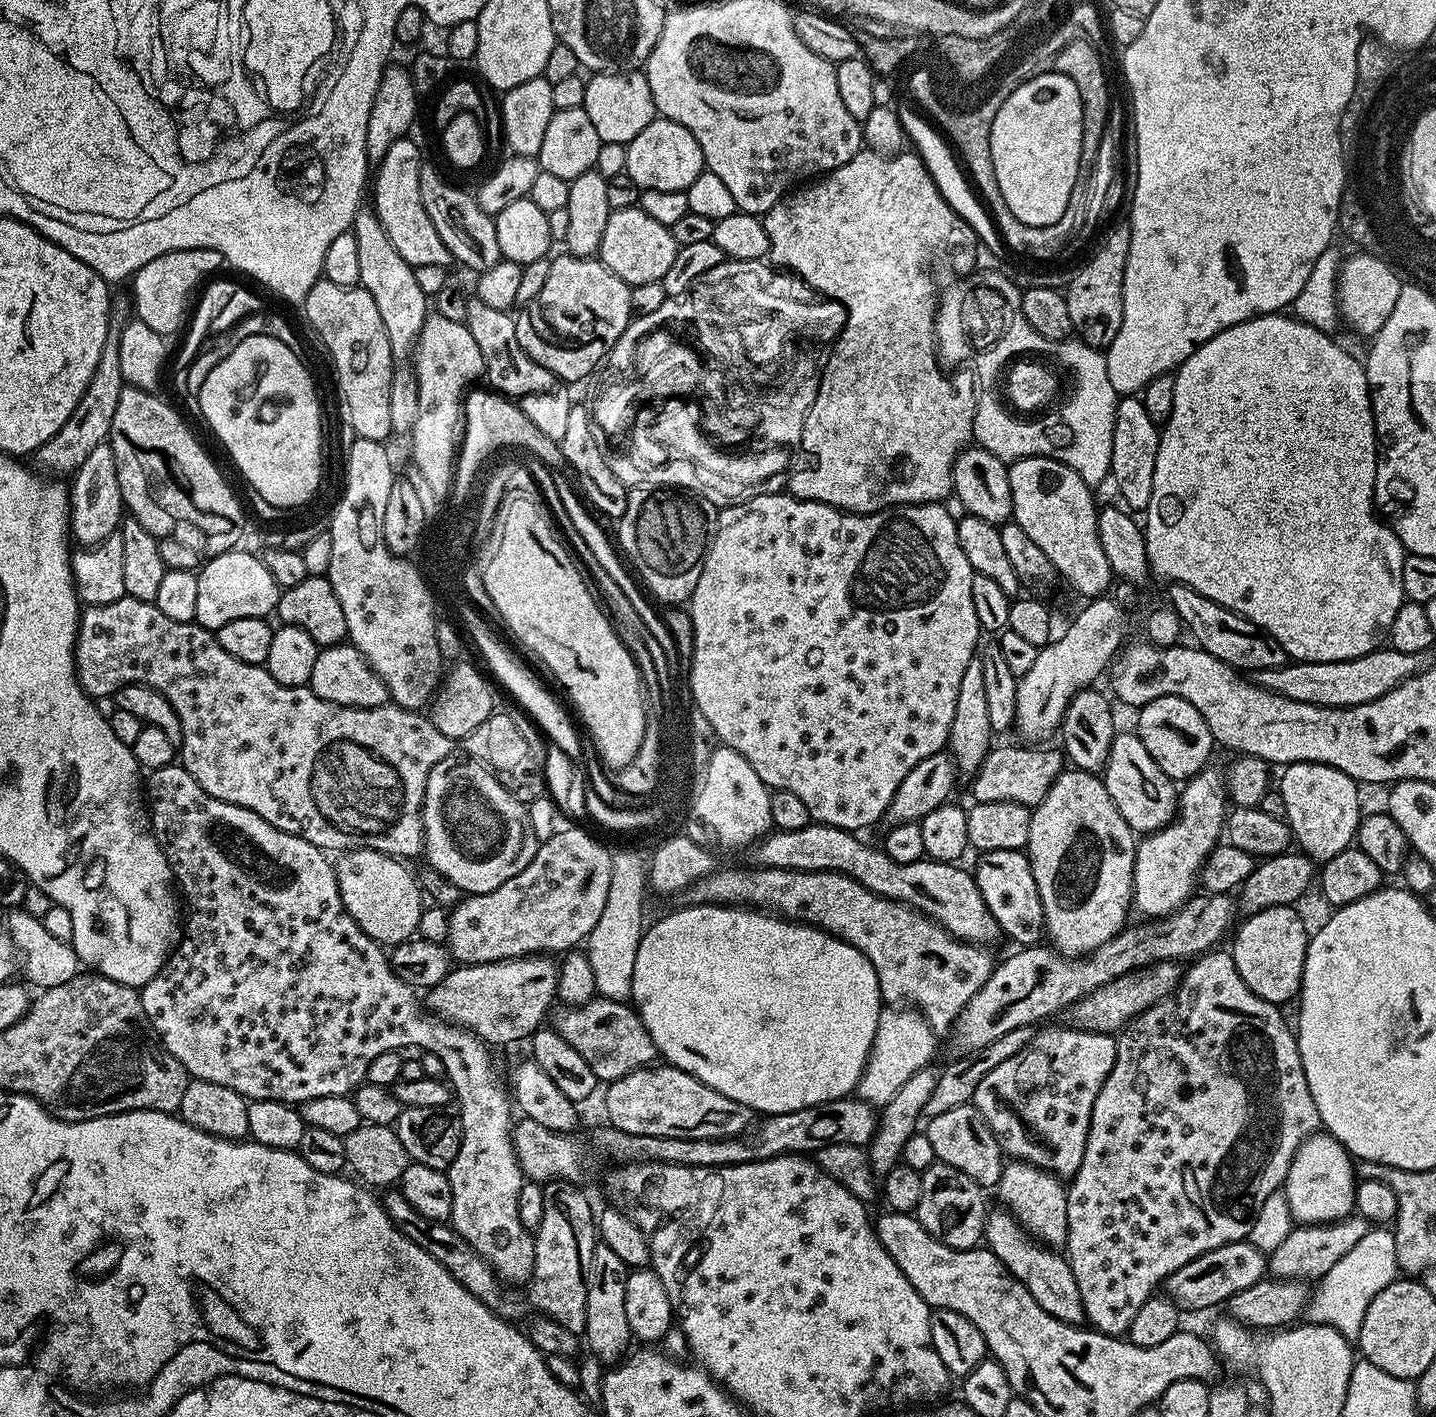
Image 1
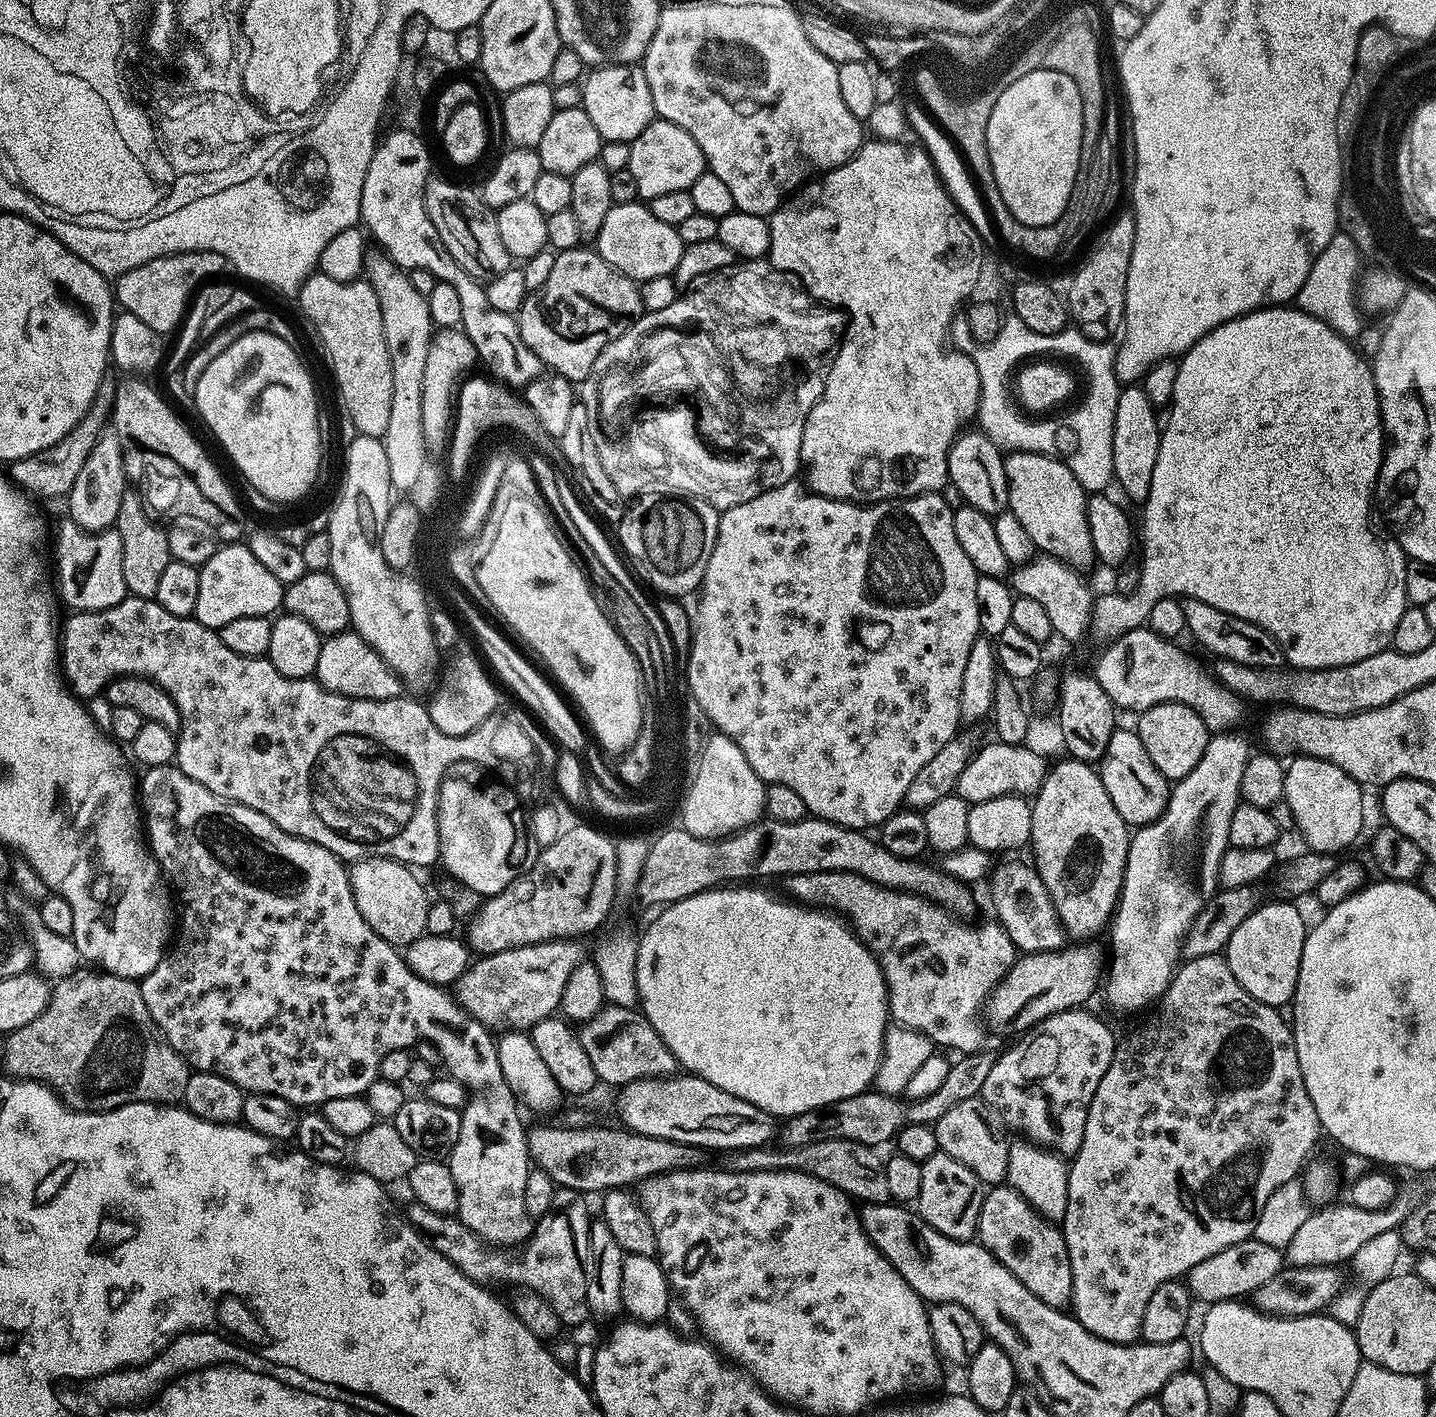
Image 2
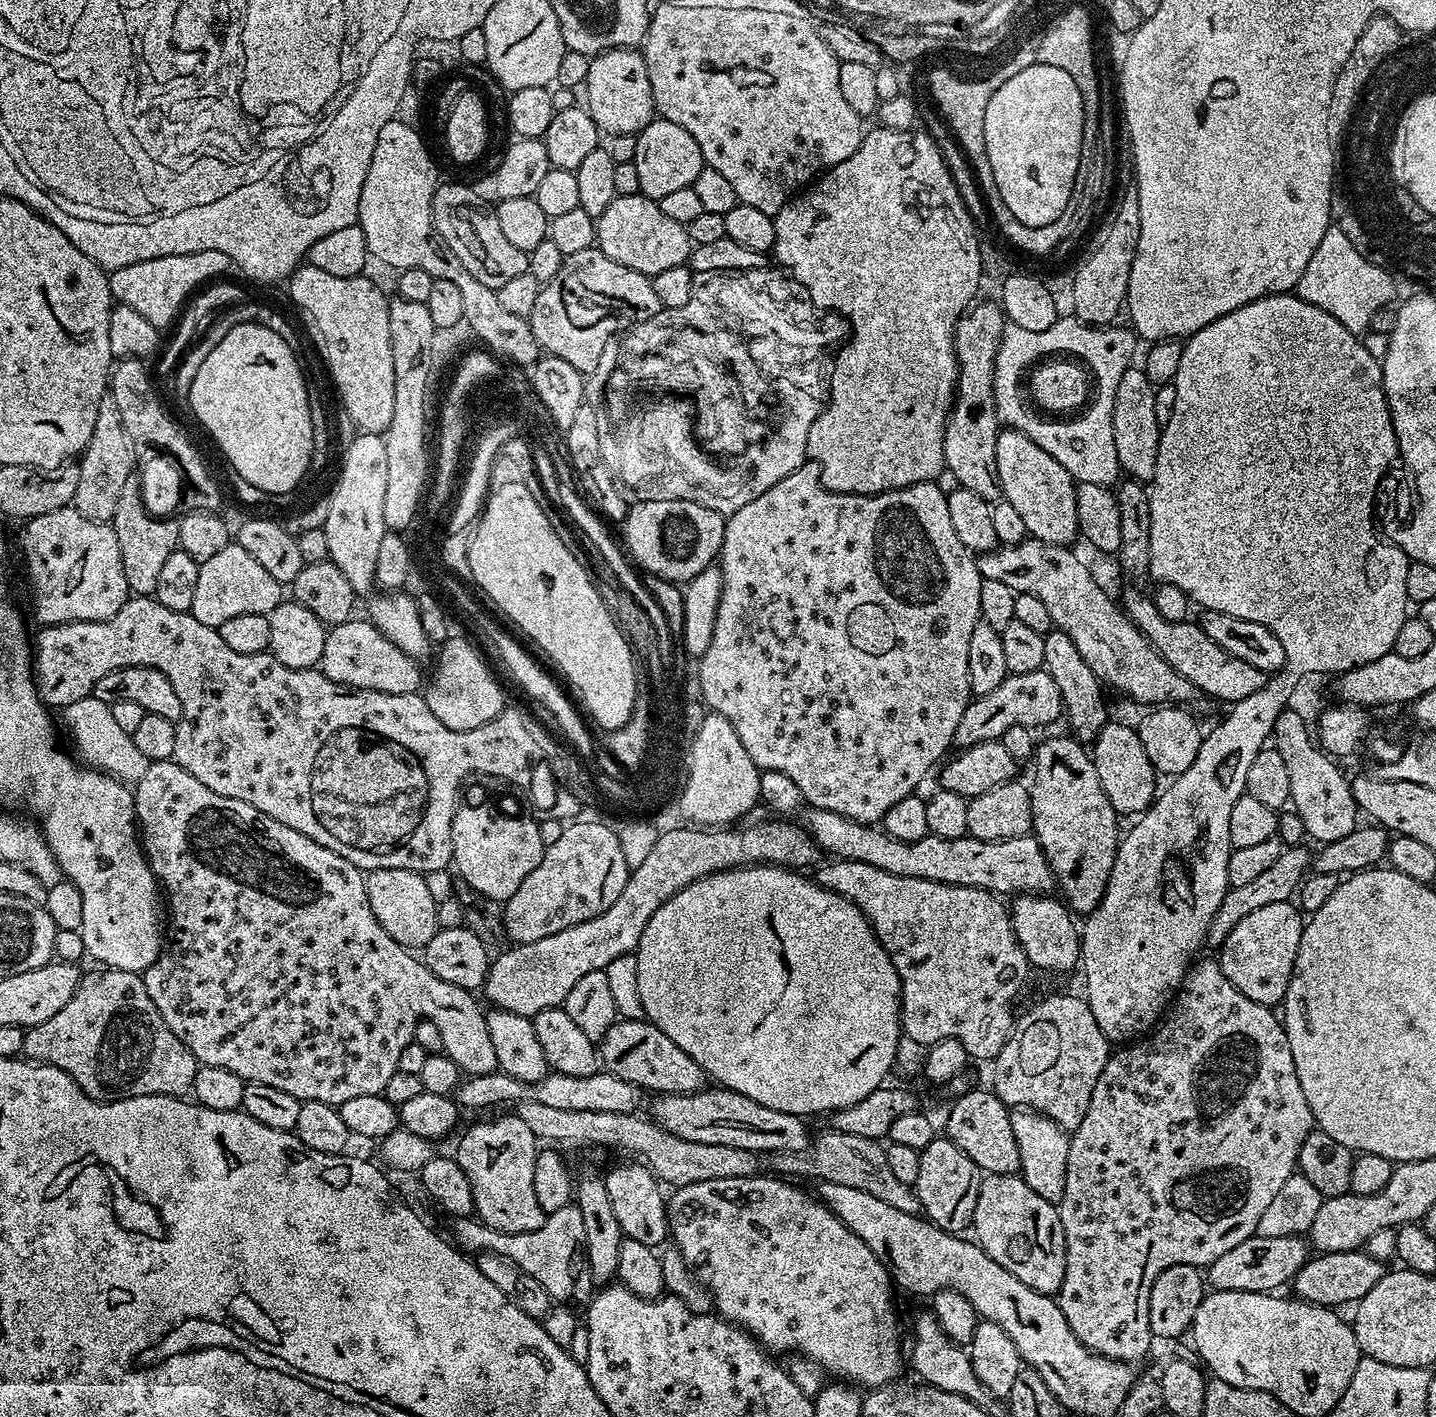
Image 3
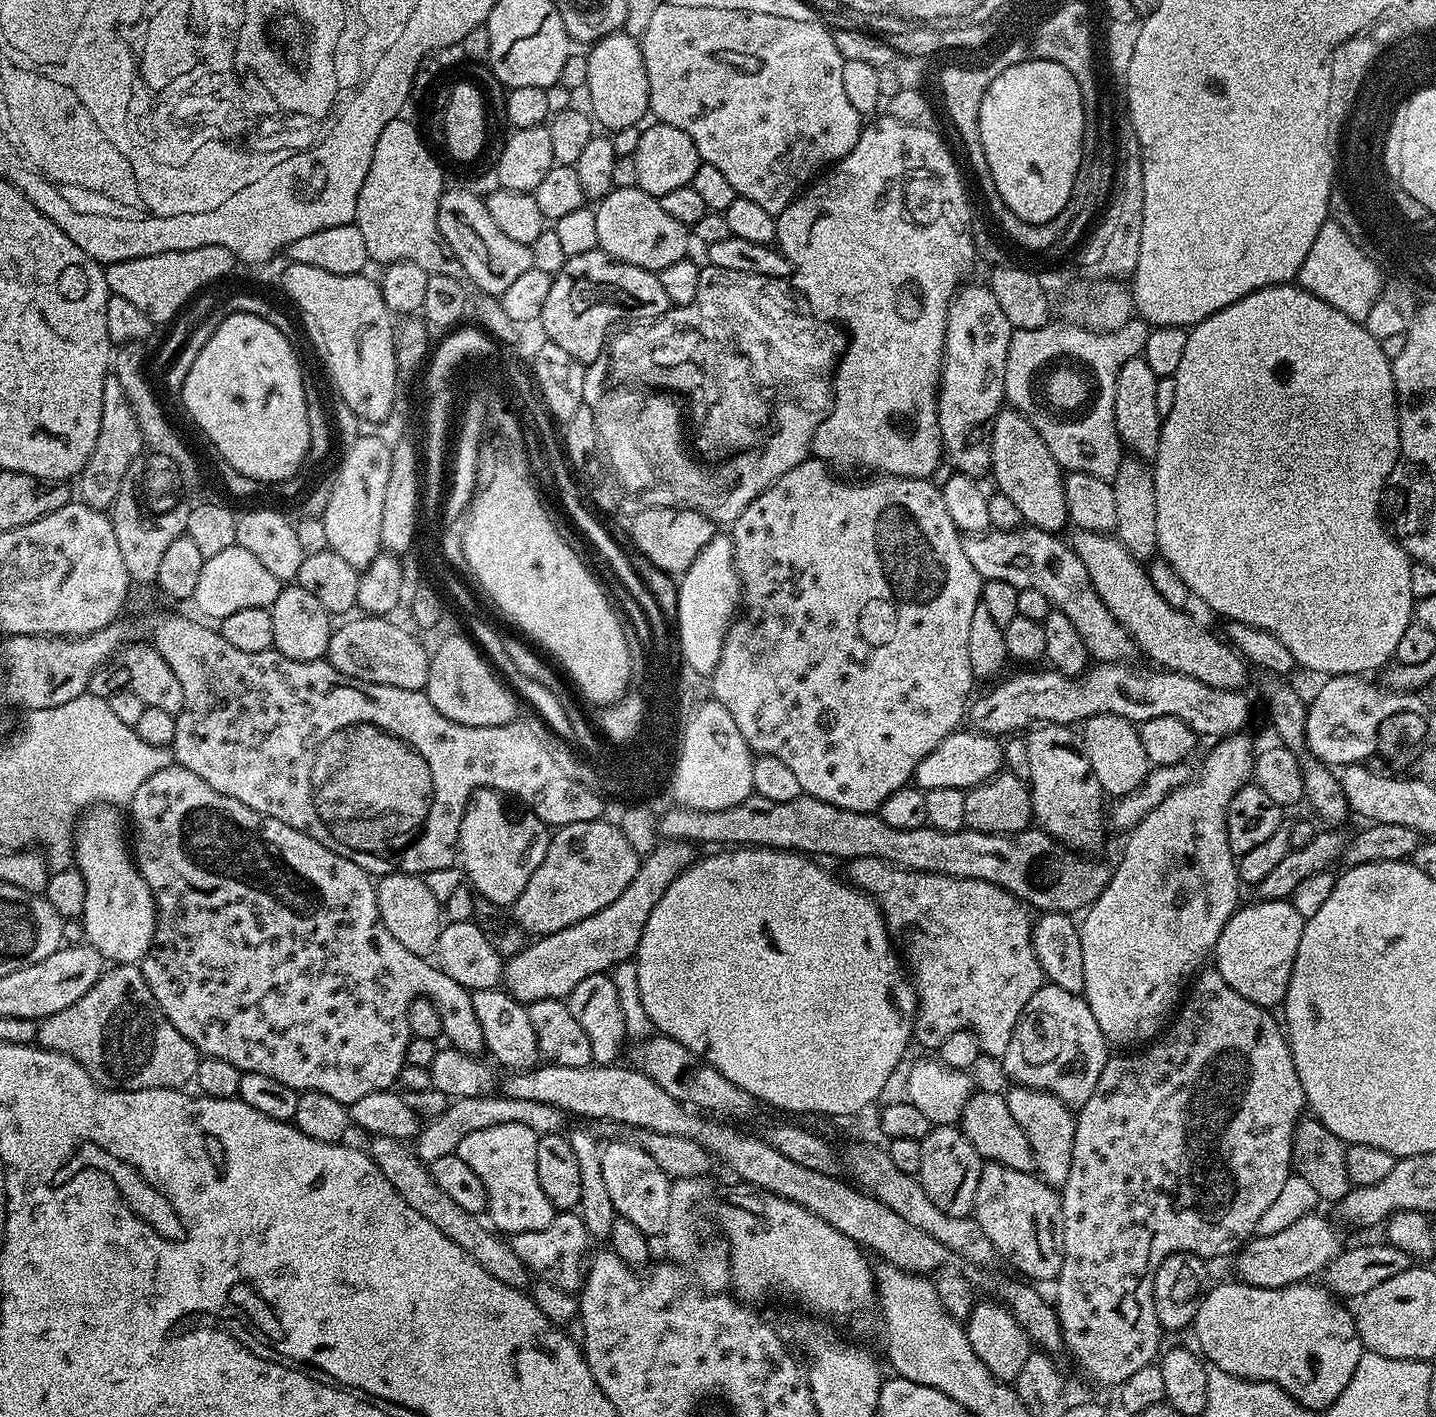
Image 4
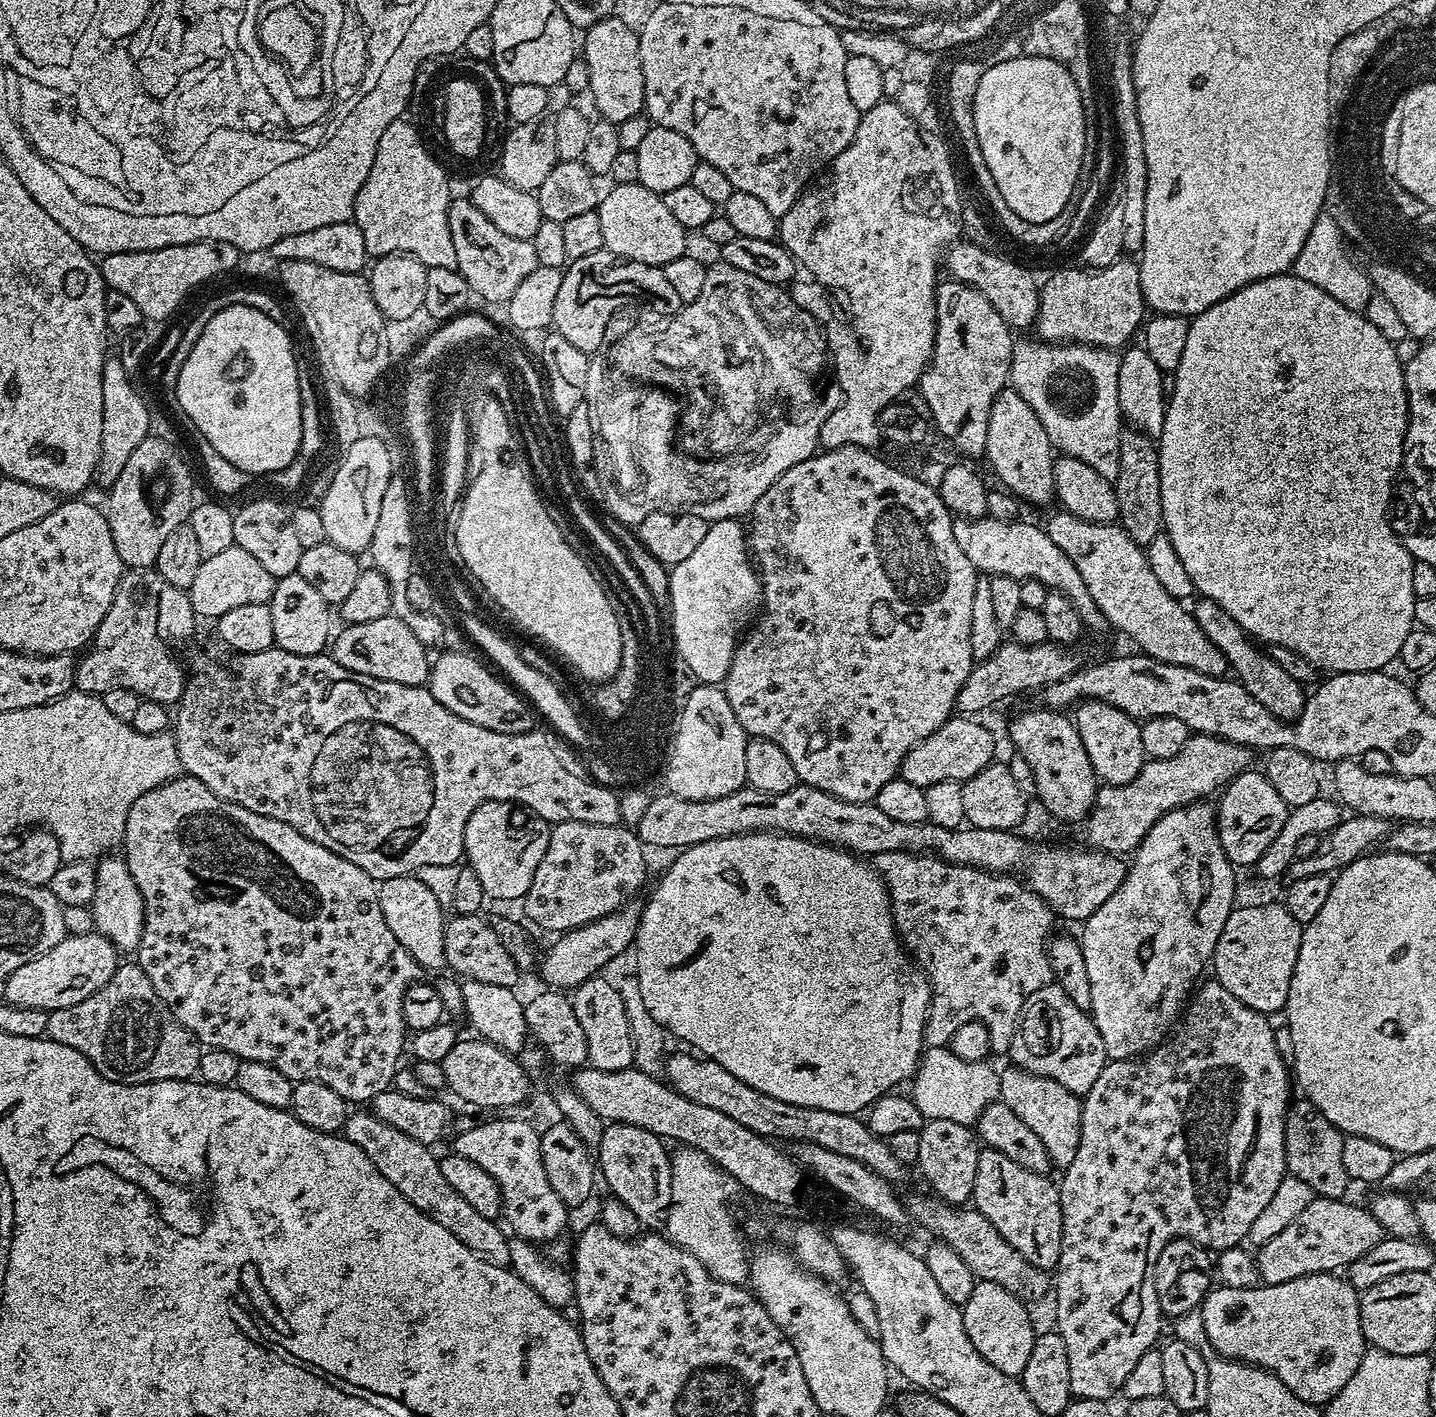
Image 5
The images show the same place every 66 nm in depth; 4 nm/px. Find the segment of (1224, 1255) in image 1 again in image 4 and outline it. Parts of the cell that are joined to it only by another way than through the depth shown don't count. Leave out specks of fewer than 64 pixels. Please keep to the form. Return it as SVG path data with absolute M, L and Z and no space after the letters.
M1320 1215L1303 1216L1298 1218L1298 1222L1294 1222L1286 1230L1278 1230L1278 1234L1256 1236L1243 1245L1234 1256L1236 1272L1240 1275L1237 1276L1239 1283L1258 1286L1259 1288L1285 1288L1291 1284L1302 1284L1319 1277L1325 1266L1342 1251L1339 1230L1326 1217Z

